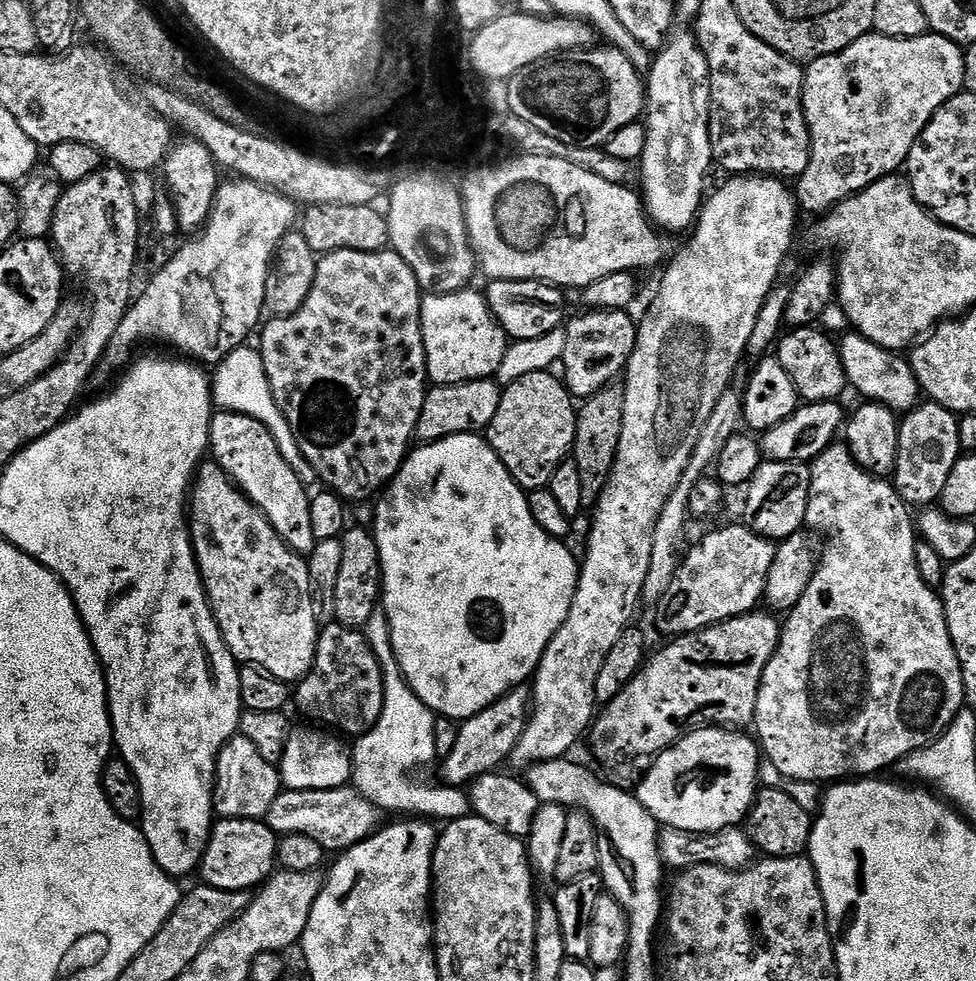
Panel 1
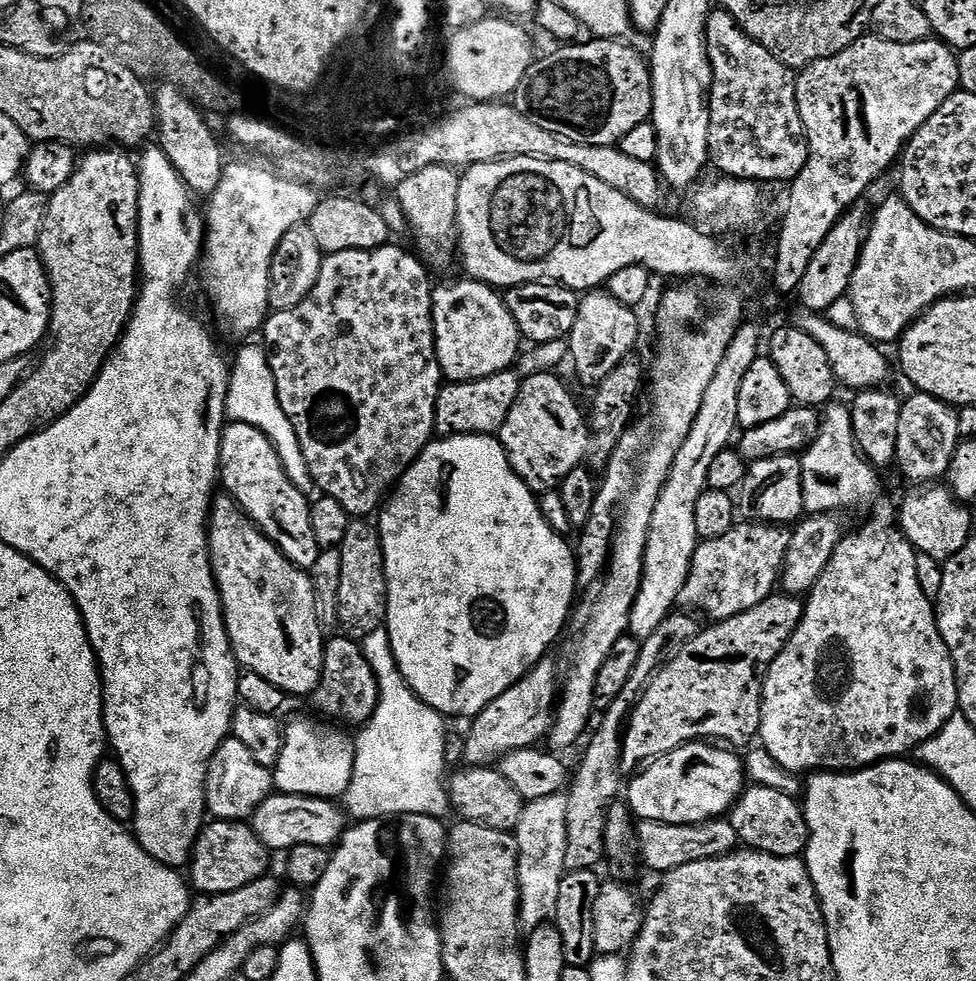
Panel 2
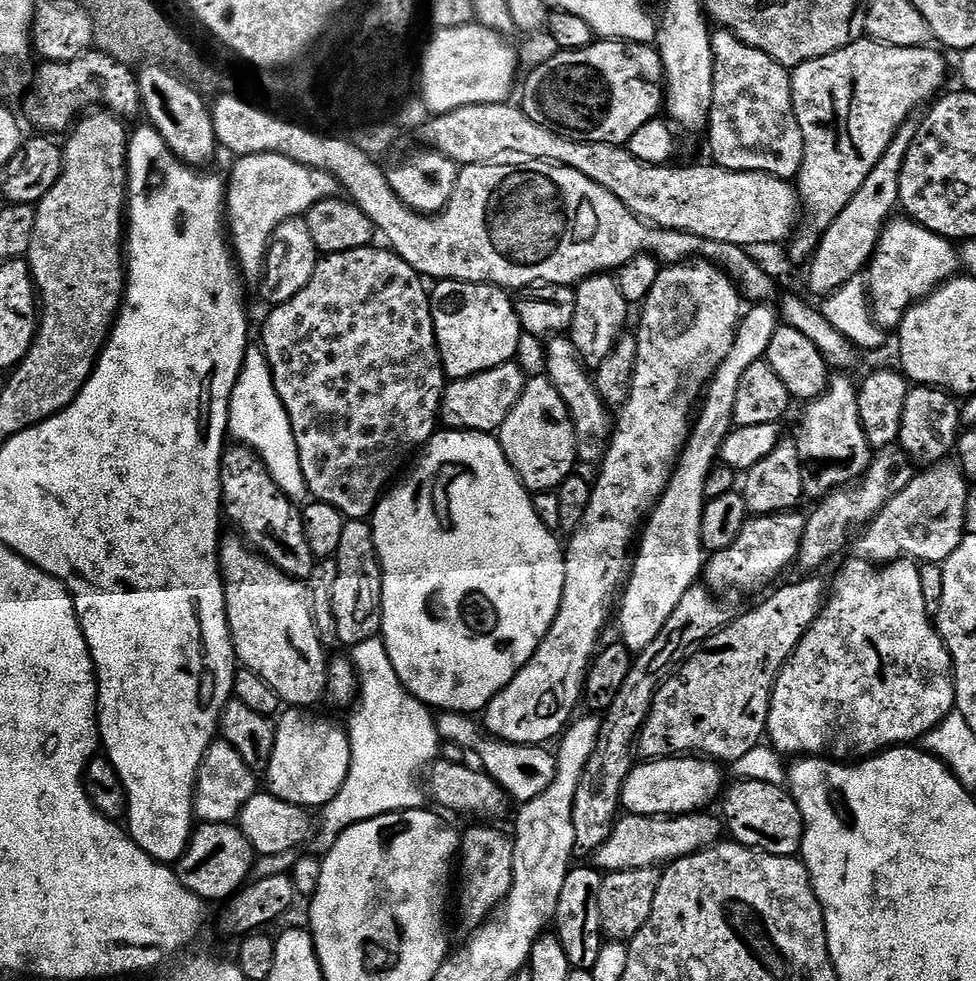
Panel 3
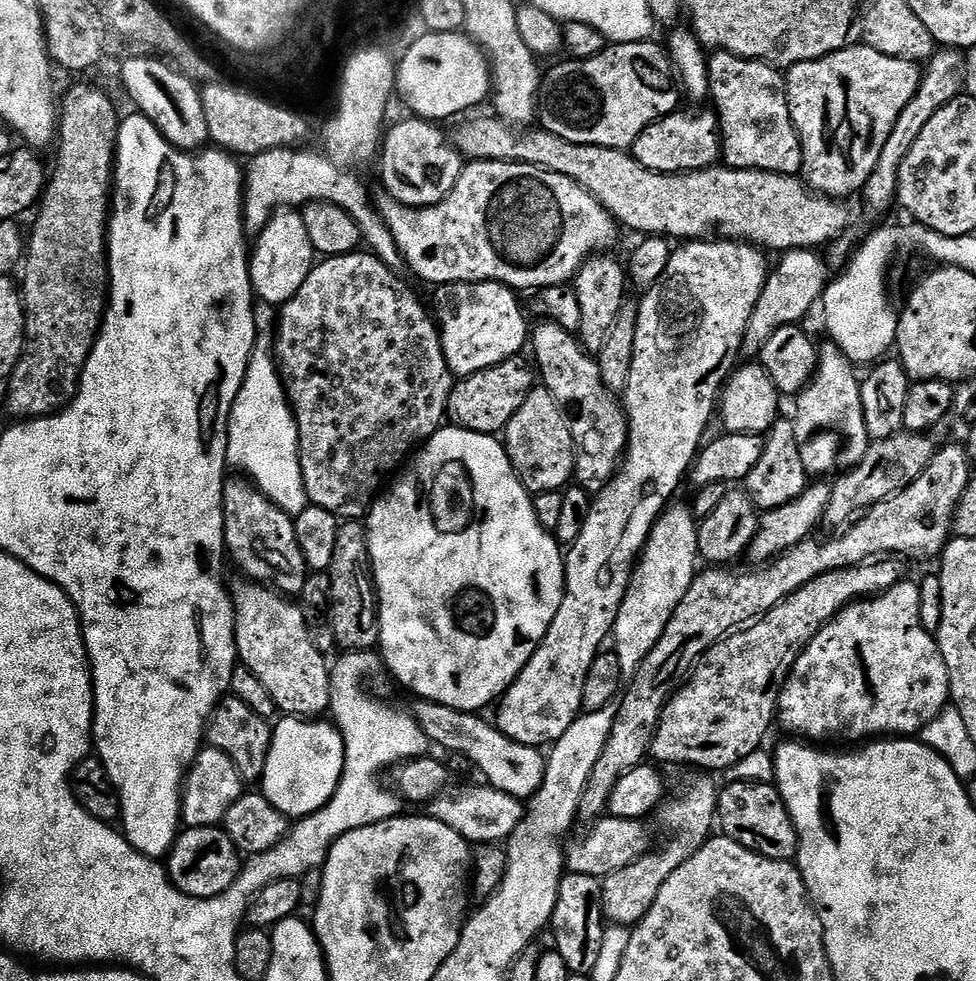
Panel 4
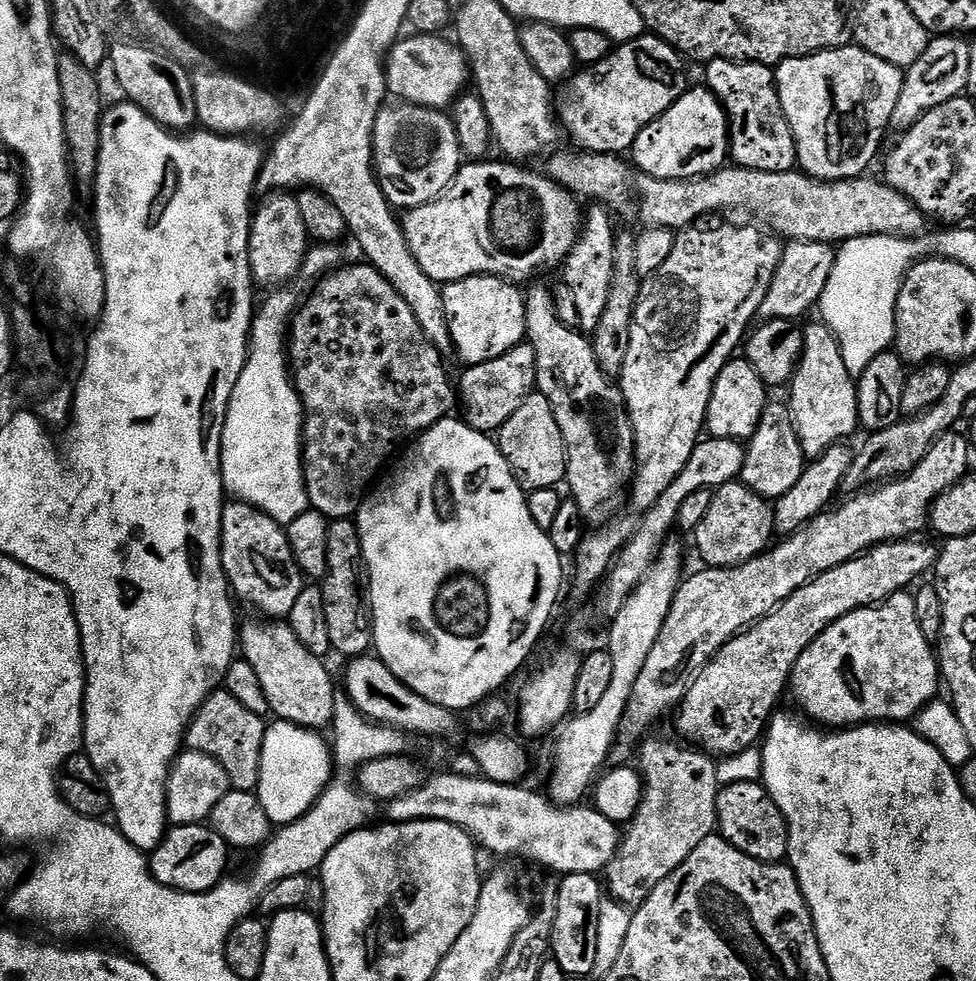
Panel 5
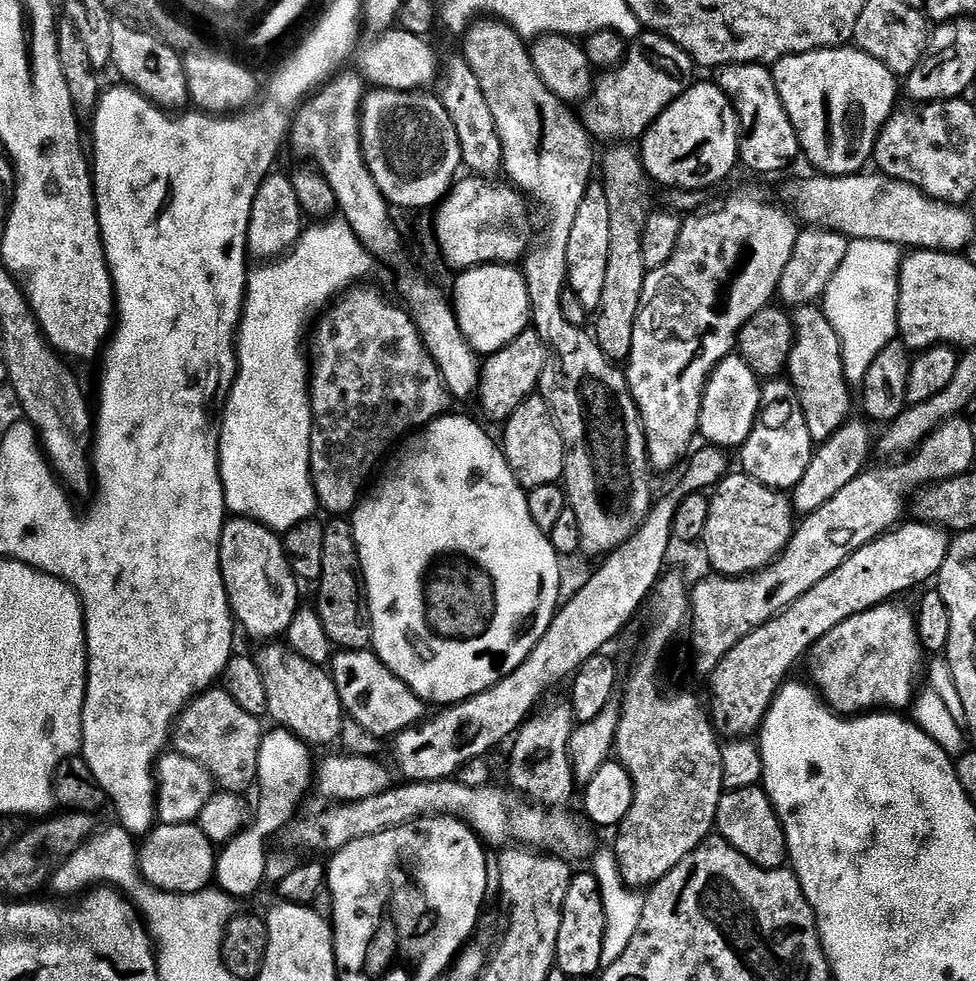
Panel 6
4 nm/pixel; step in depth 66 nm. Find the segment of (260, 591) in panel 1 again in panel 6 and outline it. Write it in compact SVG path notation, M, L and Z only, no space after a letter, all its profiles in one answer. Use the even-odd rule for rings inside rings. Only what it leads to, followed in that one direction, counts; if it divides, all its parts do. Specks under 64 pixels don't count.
M268 642L261 648L264 649L255 653L254 659L258 670L262 670L262 682L266 682L268 716L272 724L292 732L308 746L332 744L335 740L337 743L346 717L331 675L321 665L302 658L283 643Z

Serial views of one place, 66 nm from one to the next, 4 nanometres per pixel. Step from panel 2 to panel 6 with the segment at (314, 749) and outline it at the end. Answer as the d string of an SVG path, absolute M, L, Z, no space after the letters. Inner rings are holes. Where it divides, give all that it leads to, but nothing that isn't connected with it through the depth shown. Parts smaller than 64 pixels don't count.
M284 729L271 730L265 733L259 748L256 784L260 788L260 798L257 808L255 805L251 824L229 844L223 845L216 857L215 883L219 891L227 892L233 898L252 896L263 886L264 874L268 870L264 838L281 833L295 819L296 806L314 780L314 760L312 764L311 749L306 743Z

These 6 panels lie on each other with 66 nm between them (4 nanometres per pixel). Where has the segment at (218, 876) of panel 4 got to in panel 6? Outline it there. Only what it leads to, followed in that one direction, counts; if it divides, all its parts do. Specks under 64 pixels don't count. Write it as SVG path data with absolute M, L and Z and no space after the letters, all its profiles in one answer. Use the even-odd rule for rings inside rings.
M199 823L160 824L143 837L138 848L140 872L144 881L167 892L202 892L216 879L217 845L200 828Z

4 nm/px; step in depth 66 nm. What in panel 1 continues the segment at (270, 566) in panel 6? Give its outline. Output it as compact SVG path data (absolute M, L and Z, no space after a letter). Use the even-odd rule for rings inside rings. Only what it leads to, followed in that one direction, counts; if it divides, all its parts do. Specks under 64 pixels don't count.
M234 410L213 411L208 439L211 459L232 479L246 499L274 526L279 536L293 550L307 554L314 550L317 540L310 530L312 496L299 476L297 465L286 462L274 434L258 418L238 414Z

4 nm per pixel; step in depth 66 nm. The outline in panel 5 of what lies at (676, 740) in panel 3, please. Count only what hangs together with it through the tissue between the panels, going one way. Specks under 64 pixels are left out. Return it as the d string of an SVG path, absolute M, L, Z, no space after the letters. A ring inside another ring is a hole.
M924 538L890 540L886 544L877 544L868 549L863 556L855 556L852 560L842 562L842 566L834 566L834 570L826 570L806 586L794 590L794 594L790 594L790 598L786 598L786 602L779 604L770 615L762 617L758 623L726 642L726 646L722 646L722 650L718 650L714 659L698 674L694 686L690 686L675 713L676 728L681 736L679 739L716 758L736 756L759 745L769 720L777 711L776 703L779 702L780 695L783 692L785 695L789 687L792 667L810 646L810 642L814 642L814 638L818 638L818 634L825 632L831 624L838 622L838 618L854 610L875 608L894 593L911 589L919 576L924 576L927 572L929 575L935 569L937 555L937 545L927 544Z

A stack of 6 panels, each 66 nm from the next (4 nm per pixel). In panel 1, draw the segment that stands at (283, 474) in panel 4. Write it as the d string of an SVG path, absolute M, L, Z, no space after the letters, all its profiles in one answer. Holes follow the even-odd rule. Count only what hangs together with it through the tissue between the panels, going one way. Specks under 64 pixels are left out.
M237 350L228 355L227 360L220 361L210 376L212 399L218 402L221 409L234 410L238 414L258 418L258 422L265 424L270 430L270 434L274 434L274 438L278 442L278 450L282 450L286 462L299 465L302 460L300 447L282 414L282 410L276 408L274 394L268 390L268 379L266 378L266 370L260 362L260 353L256 350L248 351Z

